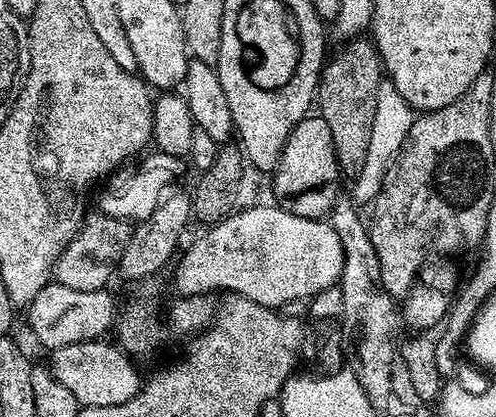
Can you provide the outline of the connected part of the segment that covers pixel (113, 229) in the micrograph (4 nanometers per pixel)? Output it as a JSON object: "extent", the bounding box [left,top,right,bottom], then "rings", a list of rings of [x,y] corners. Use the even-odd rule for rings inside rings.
{"extent":[54,211,132,291],"rings":[[[98,211],[88,212],[83,218],[83,226],[79,228],[77,235],[69,243],[69,247],[59,256],[55,264],[54,280],[65,287],[73,287],[73,291],[97,291],[98,289],[107,289],[109,285],[107,280],[109,280],[111,276],[113,278],[116,276],[119,260],[131,238],[131,230],[132,226],[121,219],[110,217]]]}

